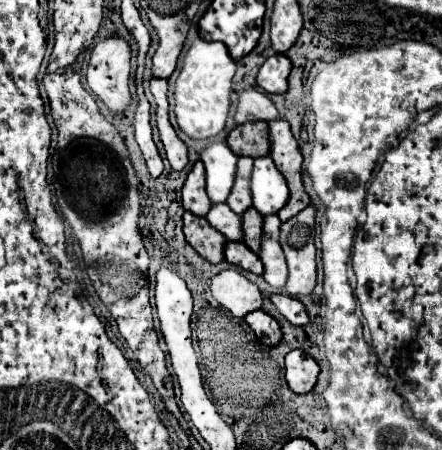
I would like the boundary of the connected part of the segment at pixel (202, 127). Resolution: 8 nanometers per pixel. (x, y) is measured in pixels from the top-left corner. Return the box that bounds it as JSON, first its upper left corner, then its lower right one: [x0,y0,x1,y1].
[174,39,236,139]

